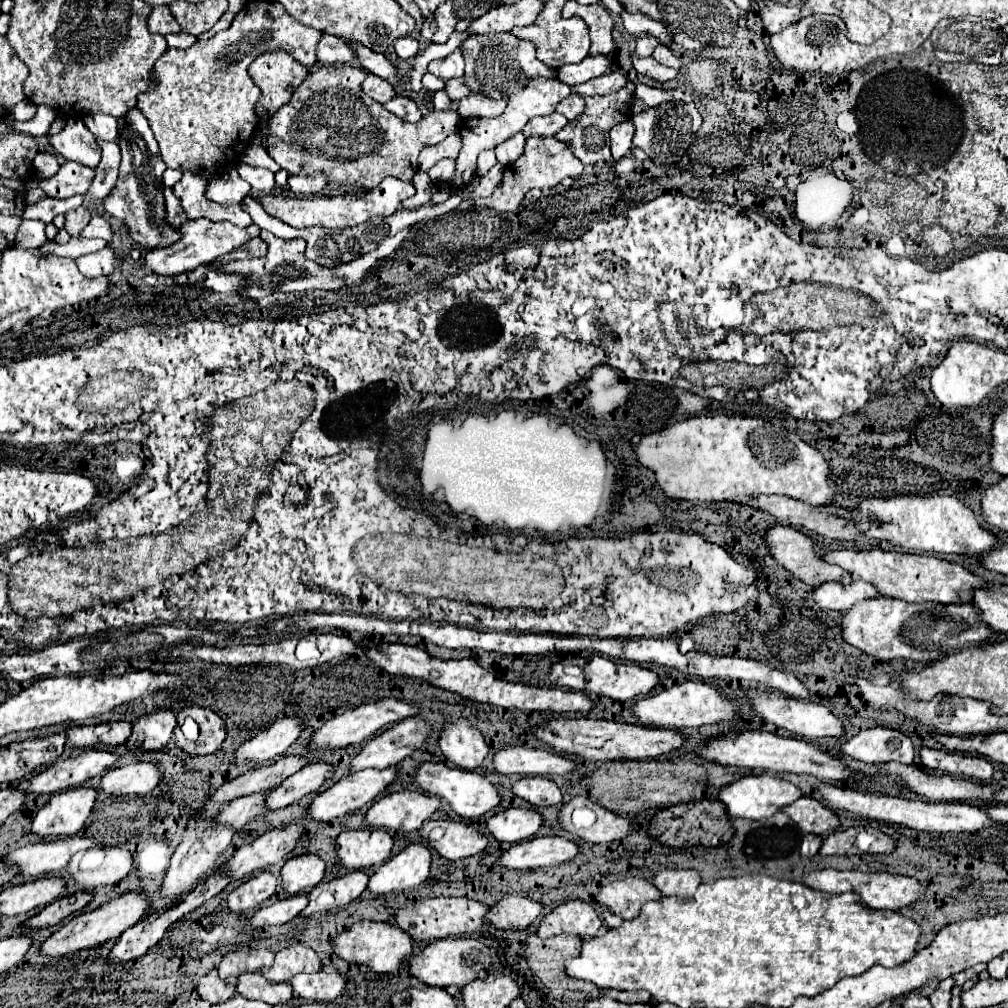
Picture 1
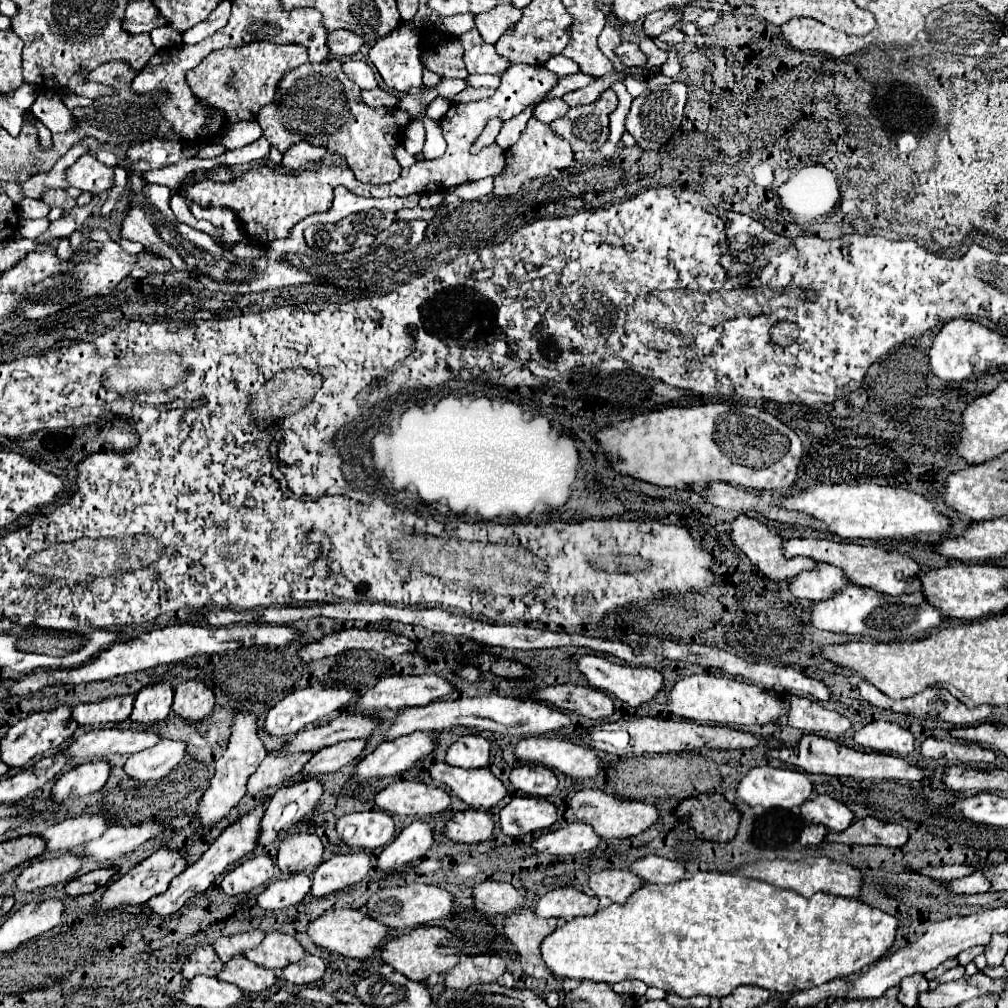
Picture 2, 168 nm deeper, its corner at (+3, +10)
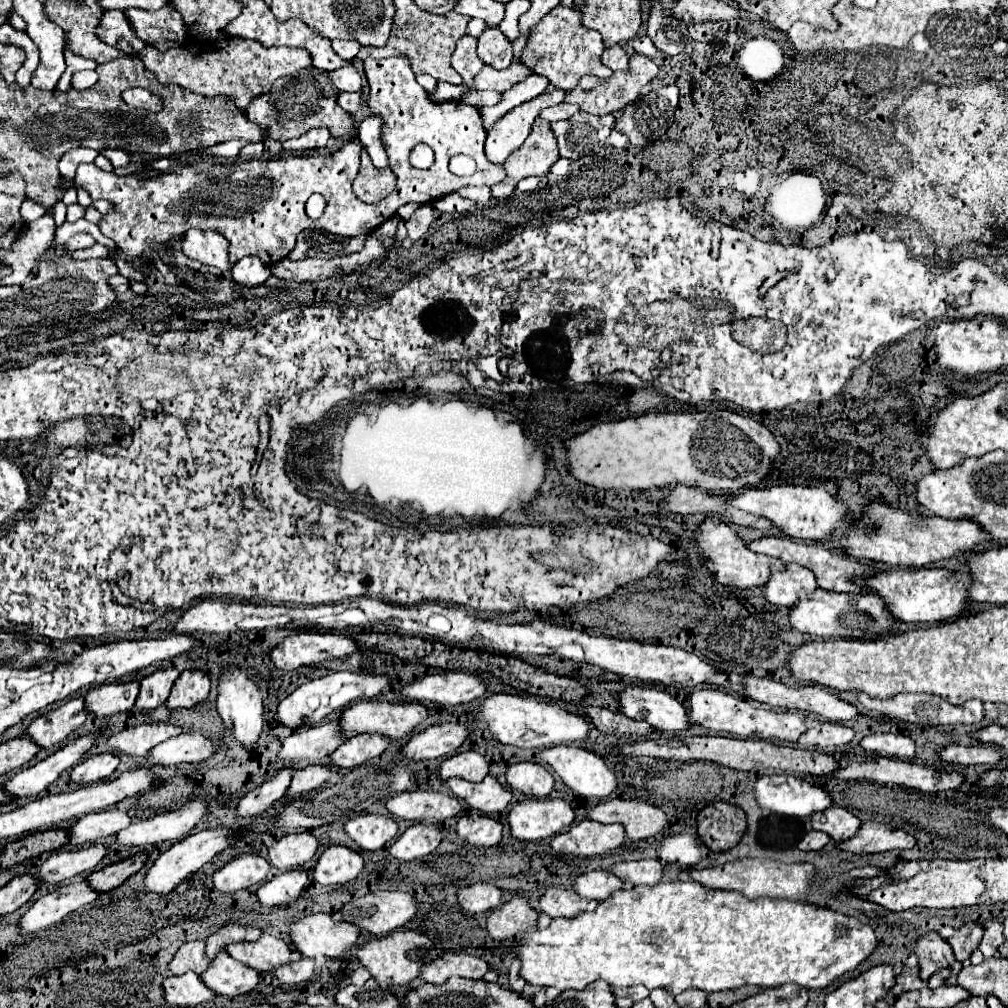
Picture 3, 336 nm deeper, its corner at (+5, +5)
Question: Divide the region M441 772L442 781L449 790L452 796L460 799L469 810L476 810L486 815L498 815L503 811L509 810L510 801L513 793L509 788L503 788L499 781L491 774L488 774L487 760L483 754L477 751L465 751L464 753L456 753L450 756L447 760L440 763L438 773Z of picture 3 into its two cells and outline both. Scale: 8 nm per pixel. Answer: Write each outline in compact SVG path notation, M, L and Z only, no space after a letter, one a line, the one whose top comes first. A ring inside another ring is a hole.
M477 751L456 753L440 763L438 773L441 772L445 784L449 779L458 778L464 781L481 782L488 774L487 760Z
M487 774L481 782L464 781L452 778L445 782L449 793L460 799L469 810L476 810L486 815L498 815L509 810L513 793L503 788L491 774Z

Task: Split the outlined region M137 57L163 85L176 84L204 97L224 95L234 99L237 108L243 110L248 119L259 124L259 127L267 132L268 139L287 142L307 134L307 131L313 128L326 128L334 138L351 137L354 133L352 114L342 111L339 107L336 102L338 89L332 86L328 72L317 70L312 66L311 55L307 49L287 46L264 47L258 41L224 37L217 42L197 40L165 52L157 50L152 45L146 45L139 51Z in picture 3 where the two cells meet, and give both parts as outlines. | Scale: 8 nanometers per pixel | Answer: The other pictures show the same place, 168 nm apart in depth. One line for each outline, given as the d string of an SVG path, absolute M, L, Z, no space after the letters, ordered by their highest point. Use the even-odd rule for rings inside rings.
M224 37L217 42L197 40L165 52L152 45L146 45L137 57L156 75L159 83L176 84L204 97L230 97L243 112L251 99L269 92L273 82L279 77L312 66L311 55L307 49L287 46L264 47L258 41L232 37Z
M310 66L276 79L269 92L251 99L244 115L259 124L267 132L268 139L280 142L301 137L313 128L326 128L334 138L351 137L354 133L354 119L352 114L342 111L337 104L336 92L338 89L332 86L328 72Z

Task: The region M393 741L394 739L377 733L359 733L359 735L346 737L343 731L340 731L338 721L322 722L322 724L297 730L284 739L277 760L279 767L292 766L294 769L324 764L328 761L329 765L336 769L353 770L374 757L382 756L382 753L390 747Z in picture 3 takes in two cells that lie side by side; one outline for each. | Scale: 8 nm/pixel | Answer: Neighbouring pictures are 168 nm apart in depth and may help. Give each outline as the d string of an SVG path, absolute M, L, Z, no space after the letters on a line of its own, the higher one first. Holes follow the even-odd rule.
M336 720L302 728L284 739L277 757L278 765L296 769L324 764L346 738Z
M359 733L348 736L340 747L328 756L329 765L353 770L360 765L369 762L374 757L382 756L394 739L377 733Z

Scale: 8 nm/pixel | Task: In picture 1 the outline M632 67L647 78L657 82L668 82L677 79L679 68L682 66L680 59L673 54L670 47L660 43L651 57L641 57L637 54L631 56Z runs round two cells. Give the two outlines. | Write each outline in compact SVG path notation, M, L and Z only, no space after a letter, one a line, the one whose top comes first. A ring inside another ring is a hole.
M660 43L656 49L654 49L654 53L651 58L658 61L663 66L667 66L668 68L672 68L675 70L679 70L680 66L682 66L682 62L680 59L673 54L673 51L670 47L663 45Z
M632 54L631 57L632 67L636 73L638 72L638 74L642 74L642 76L647 76L647 78L654 79L661 83L677 79L679 74L678 70L663 66L663 64L654 60L654 58L641 57L637 56L637 54Z

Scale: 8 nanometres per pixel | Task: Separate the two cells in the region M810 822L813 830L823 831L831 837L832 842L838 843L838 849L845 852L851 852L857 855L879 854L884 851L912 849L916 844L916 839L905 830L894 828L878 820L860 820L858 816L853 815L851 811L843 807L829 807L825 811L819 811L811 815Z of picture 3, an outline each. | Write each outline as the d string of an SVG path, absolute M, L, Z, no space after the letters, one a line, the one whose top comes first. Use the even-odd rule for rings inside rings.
M834 804L825 811L811 815L810 822L813 830L823 831L831 837L832 842L842 843L852 839L863 821L851 811Z
M864 820L852 839L838 843L838 849L857 855L879 854L884 851L912 849L916 839L905 830L878 820Z

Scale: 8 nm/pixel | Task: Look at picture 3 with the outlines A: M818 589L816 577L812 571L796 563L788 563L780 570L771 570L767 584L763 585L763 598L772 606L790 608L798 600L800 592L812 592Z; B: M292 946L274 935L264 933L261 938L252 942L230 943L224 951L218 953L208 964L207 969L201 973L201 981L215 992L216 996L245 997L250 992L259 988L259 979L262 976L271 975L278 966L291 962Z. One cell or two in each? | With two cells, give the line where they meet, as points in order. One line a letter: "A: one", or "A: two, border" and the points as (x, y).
A: one
B: two, border (224, 951), (236, 960), (254, 968), (262, 975)

